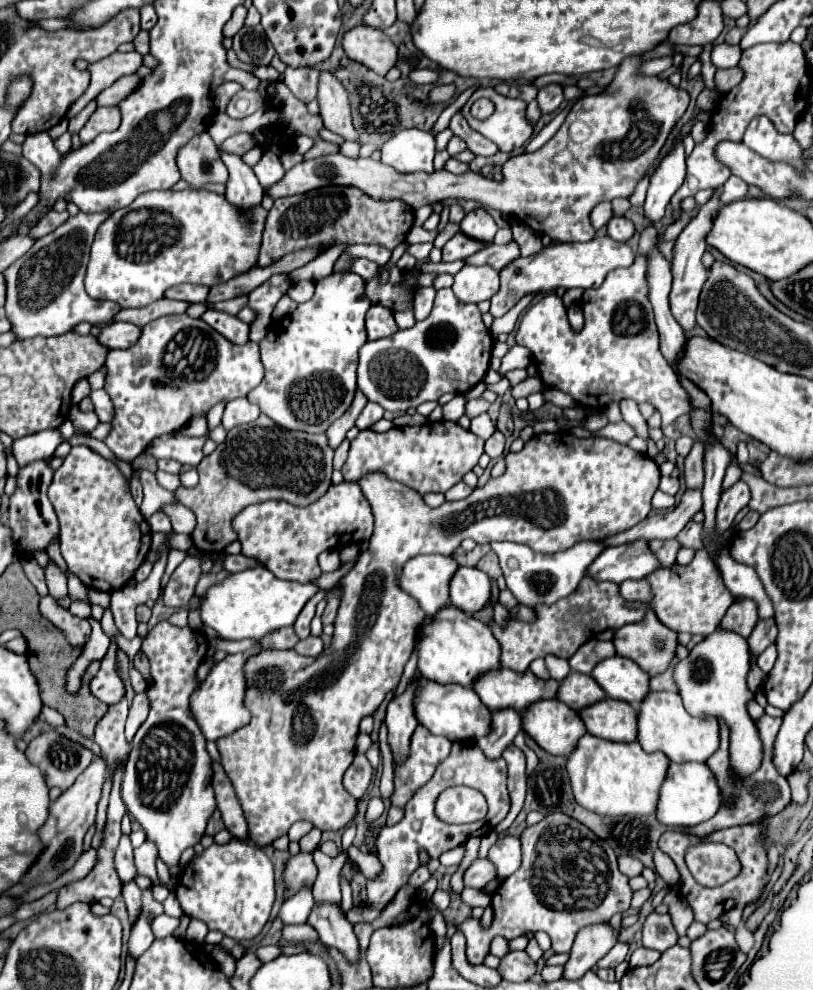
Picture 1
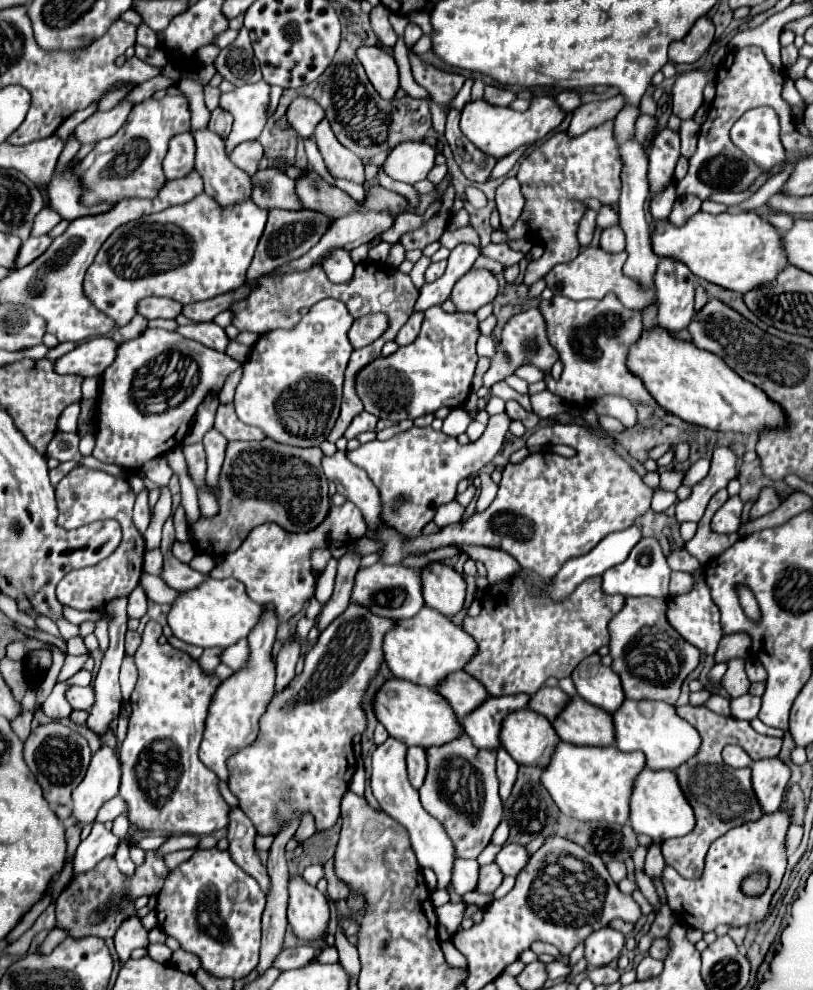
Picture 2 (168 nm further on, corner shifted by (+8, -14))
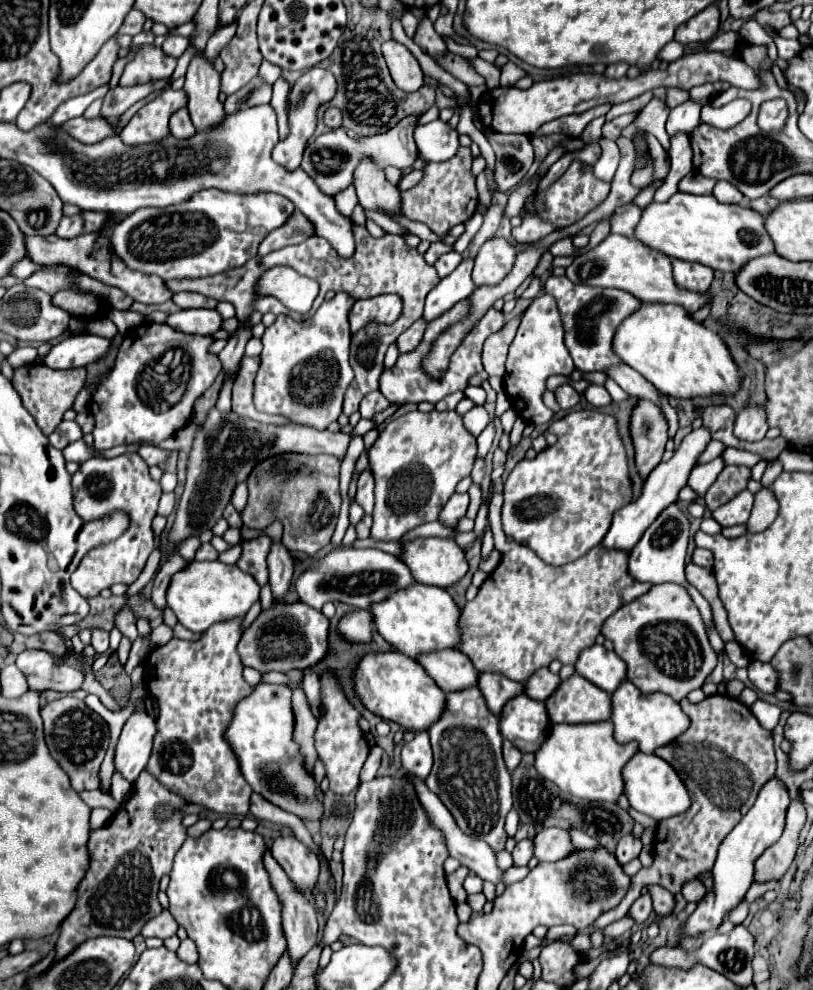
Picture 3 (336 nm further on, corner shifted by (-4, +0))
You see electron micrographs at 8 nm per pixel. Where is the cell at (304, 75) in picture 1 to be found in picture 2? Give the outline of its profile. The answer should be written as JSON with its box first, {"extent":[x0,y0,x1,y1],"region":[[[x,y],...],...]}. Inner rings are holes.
{"extent":[287,96,325,138],"region":[[[303,96],[295,98],[287,110],[287,120],[301,138],[313,138],[315,126],[323,118],[325,118],[325,112],[321,110],[321,106],[315,100],[303,98]]]}

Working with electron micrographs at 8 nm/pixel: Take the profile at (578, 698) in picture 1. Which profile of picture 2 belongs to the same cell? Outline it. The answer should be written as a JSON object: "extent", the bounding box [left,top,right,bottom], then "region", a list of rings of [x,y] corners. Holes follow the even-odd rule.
{"extent":[527,686,569,720],"region":[[[543,686],[539,692],[535,692],[527,704],[529,710],[543,714],[547,720],[555,720],[555,716],[561,712],[561,708],[567,704],[569,696],[561,688],[547,688]]]}

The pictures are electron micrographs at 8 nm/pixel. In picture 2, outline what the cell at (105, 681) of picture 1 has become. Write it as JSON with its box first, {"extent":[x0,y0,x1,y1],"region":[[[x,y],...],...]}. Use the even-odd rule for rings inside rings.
{"extent":[65,686,95,710],"region":[[[69,686],[65,692],[69,704],[73,710],[91,710],[93,702],[95,702],[95,690],[91,686]]]}

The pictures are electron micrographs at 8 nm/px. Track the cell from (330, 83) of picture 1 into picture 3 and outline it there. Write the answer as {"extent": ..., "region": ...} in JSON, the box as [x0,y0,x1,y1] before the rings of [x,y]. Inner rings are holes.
{"extent":[353,156,399,212],"region":[[[371,156],[361,158],[357,164],[353,186],[363,208],[385,208],[387,212],[399,212],[399,190],[385,178],[385,172]]]}

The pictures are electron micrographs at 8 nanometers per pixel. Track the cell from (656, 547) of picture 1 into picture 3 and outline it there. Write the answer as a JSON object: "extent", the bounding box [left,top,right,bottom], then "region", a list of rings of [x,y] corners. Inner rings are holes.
{"extent":[691,548,713,568],"region":[[[695,548],[691,560],[693,560],[695,564],[699,564],[699,566],[711,568],[711,566],[713,566],[713,552],[711,552],[711,550],[705,550],[705,548]]]}

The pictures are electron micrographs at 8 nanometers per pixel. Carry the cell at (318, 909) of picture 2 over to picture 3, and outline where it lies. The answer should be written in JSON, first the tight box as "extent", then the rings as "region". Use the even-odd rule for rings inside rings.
{"extent":[271,836,319,892],"region":[[[283,836],[271,846],[273,858],[283,866],[301,892],[313,892],[319,882],[319,858],[297,838]]]}

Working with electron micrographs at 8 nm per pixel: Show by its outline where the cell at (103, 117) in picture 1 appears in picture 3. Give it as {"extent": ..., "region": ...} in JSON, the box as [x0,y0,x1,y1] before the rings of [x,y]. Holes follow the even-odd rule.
{"extent":[101,80,169,120],"region":[[[155,80],[155,82],[147,82],[147,84],[137,84],[137,86],[117,86],[111,88],[107,92],[107,96],[103,98],[103,106],[101,106],[101,116],[105,120],[115,120],[119,118],[123,112],[127,112],[135,102],[147,98],[151,92],[161,90],[169,84],[169,80]]]}

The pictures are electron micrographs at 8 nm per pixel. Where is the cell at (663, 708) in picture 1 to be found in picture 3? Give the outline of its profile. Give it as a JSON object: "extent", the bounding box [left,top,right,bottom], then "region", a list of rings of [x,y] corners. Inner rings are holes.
{"extent":[611,680,691,754],"region":[[[625,680],[613,694],[611,722],[615,726],[615,740],[619,740],[621,744],[639,740],[639,750],[645,754],[653,754],[663,744],[671,744],[691,726],[691,718],[681,710],[679,702],[675,702],[671,696],[661,692],[643,696],[639,688],[635,688],[635,684],[631,684],[629,680]]]}

